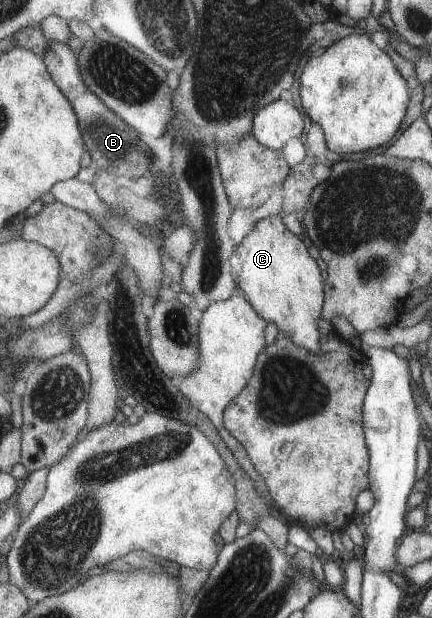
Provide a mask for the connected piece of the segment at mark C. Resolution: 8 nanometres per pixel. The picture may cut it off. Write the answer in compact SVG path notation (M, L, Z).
M280 214L260 217L253 229L240 240L234 251L238 272L236 275L237 291L240 292L251 306L265 321L276 324L293 343L306 347L313 353L319 353L319 330L316 318L322 310L322 278L316 262L306 252L306 246L288 230Z

